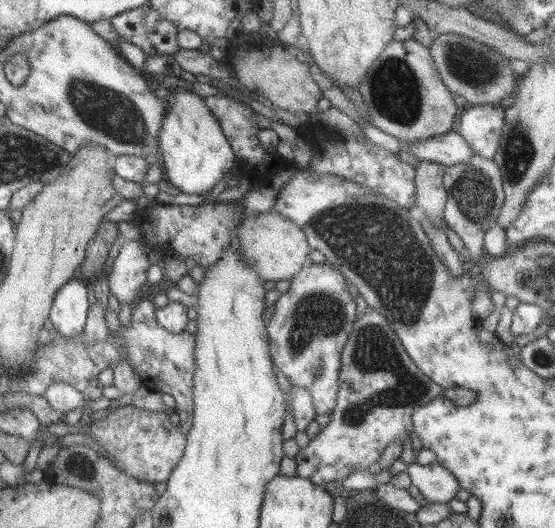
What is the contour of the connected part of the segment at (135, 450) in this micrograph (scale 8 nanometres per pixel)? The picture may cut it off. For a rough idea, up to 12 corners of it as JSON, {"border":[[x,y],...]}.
{"border":[[113,406],[83,431],[117,469],[164,482],[185,435],[166,412]]}

